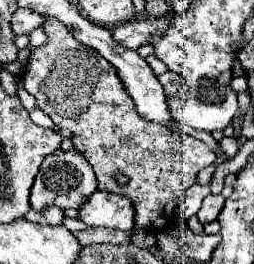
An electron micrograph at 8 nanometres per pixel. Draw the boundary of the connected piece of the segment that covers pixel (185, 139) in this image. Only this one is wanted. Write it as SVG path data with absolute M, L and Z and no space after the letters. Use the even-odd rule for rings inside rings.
M46 16L42 30L46 32L48 40L42 46L34 48L30 54L28 66L22 74L24 88L36 98L38 108L42 108L60 128L72 132L74 148L86 156L98 176L98 190L128 196L136 208L136 228L164 228L170 214L176 210L176 204L196 182L196 174L204 166L210 166L216 160L216 154L196 138L142 120L134 108L134 100L130 94L126 94L114 66L110 66L110 62L106 62L106 58L102 58L96 50L82 46L76 38L70 38L70 30L66 30L62 22ZM118 174L128 176L128 184L120 186L116 182Z

